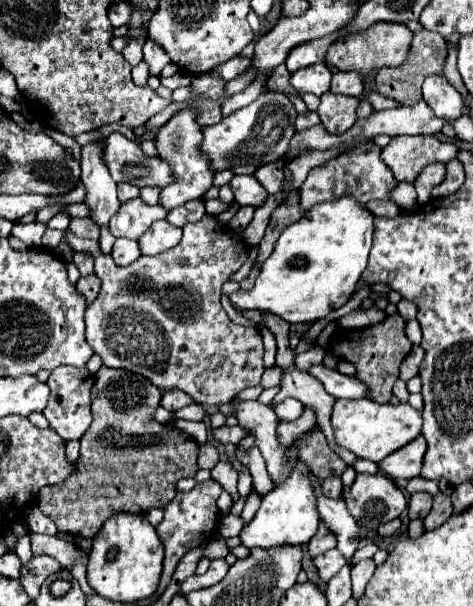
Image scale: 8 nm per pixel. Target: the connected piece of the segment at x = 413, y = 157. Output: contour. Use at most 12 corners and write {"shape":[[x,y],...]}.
{"shape":[[395,136],[381,152],[397,182],[457,158],[435,136]]}

